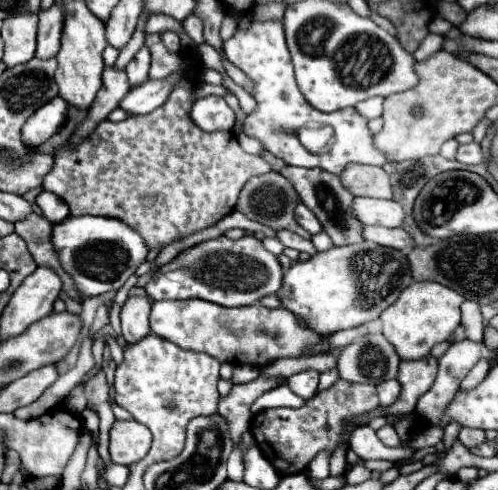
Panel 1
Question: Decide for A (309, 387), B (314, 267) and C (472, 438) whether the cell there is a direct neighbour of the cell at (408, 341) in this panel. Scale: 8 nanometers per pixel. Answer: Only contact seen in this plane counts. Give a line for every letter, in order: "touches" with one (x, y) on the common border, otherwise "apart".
A: apart
B: touches (395, 299)
C: apart

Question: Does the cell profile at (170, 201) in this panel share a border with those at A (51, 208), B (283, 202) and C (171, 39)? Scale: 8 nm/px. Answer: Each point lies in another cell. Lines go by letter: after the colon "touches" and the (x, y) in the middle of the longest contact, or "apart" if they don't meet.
A: touches (61, 198)
B: touches (246, 181)
C: touches (166, 46)

